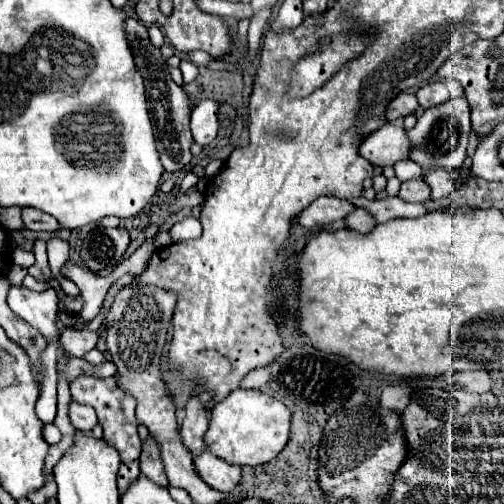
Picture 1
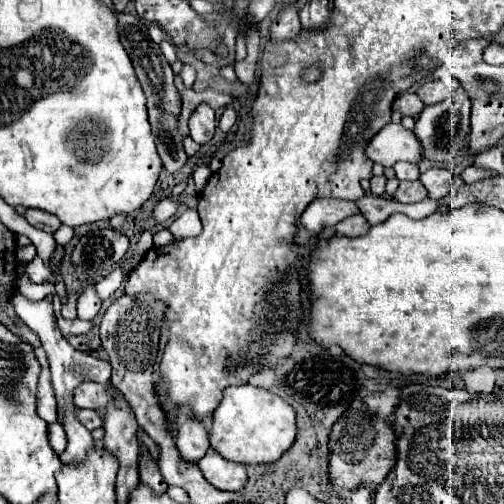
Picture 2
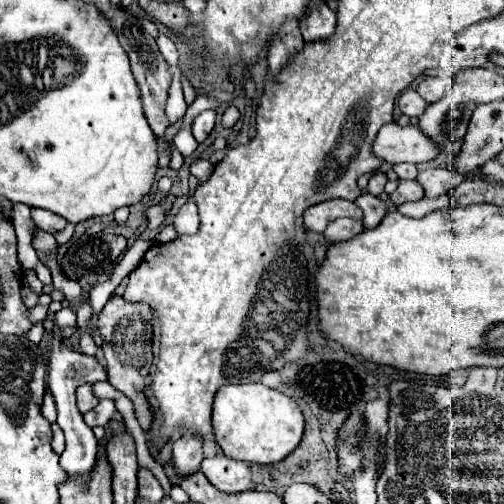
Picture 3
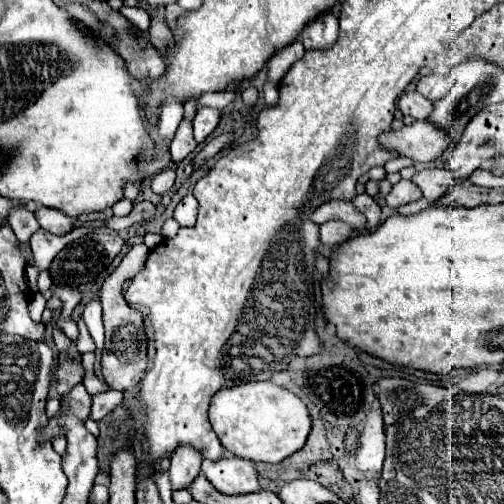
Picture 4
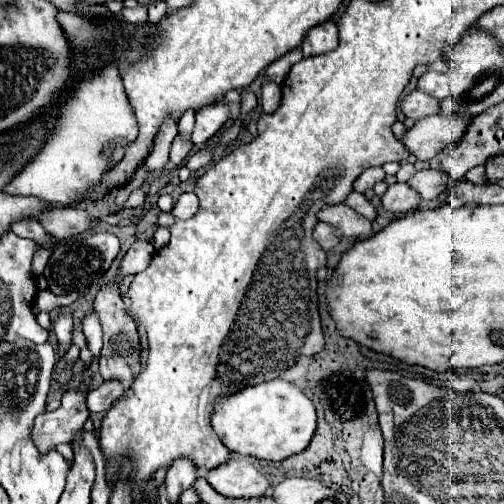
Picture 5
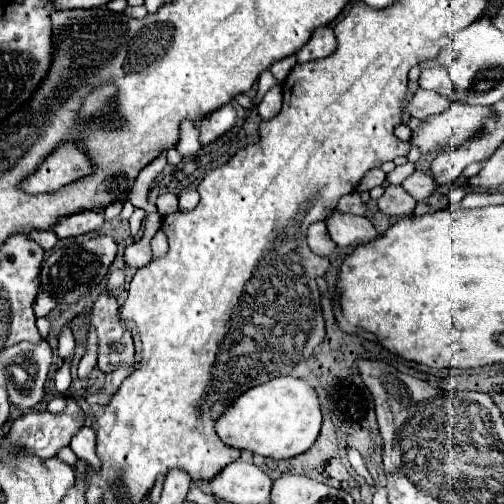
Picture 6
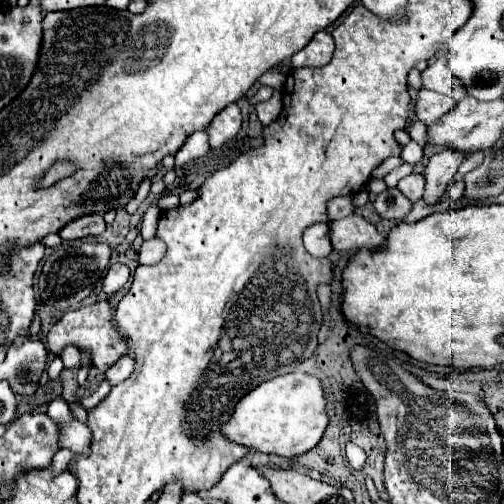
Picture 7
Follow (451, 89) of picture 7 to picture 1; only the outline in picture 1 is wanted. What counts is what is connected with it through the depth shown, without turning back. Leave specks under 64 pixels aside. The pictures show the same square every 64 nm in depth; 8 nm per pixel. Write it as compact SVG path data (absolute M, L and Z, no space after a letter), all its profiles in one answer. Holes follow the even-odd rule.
M432 82L432 84L426 84L422 86L418 92L418 102L422 108L432 108L432 106L438 106L438 104L444 104L450 96L448 96L448 88L444 86L444 82Z

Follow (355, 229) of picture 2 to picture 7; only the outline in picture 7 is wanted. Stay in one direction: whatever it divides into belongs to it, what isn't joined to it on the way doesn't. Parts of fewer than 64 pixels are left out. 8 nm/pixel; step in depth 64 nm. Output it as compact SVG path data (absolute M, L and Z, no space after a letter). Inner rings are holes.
M318 222L318 224L312 224L306 232L304 232L304 246L306 250L320 258L320 256L330 256L330 252L334 250L332 248L332 242L328 238L328 226Z

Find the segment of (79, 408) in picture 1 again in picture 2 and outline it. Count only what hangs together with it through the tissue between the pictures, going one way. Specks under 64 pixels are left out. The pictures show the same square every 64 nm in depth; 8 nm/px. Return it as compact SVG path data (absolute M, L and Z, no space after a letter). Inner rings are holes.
M76 409L76 418L88 428L88 430L94 430L98 426L102 426L102 418L98 416L98 412L94 412L91 409Z

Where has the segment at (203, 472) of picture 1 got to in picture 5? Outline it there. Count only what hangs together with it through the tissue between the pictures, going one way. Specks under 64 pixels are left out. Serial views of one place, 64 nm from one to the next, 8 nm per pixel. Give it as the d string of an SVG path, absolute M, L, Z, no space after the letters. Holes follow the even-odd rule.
M232 456L226 464L208 470L204 476L216 492L228 498L266 496L270 492L266 476L252 462L240 456Z

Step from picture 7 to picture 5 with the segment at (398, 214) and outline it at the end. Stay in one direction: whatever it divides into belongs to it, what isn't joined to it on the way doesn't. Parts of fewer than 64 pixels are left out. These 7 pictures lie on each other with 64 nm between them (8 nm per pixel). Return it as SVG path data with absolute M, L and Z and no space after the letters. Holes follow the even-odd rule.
M402 182L392 184L388 192L382 196L382 206L392 214L406 214L410 210L416 210L420 202L420 194Z

